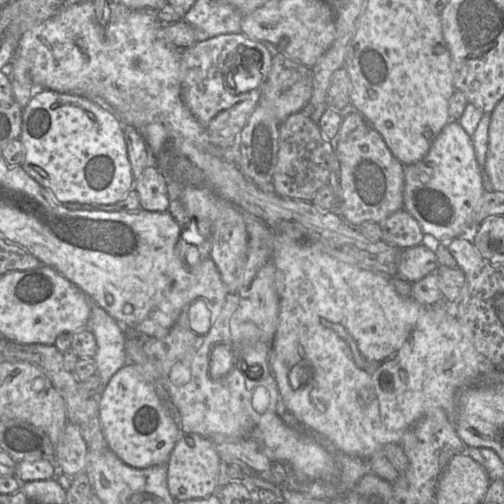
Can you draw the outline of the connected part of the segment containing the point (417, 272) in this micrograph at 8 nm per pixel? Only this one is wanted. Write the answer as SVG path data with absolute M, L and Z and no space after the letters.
M420 244L401 250L396 277L415 283L426 275L434 273L438 266L435 252Z

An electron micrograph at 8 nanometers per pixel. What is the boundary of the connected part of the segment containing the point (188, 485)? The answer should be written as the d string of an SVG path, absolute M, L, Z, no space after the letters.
M182 434L167 460L167 486L178 502L206 498L217 491L217 476L221 459L211 438L196 434Z

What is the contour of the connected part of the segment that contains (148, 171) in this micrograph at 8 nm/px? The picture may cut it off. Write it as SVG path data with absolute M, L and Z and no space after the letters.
M155 164L148 165L135 181L140 208L147 211L165 212L170 205L168 184L164 174Z

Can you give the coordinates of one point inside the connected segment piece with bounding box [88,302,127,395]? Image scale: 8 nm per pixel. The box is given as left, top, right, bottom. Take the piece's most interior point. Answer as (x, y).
(110, 336)

